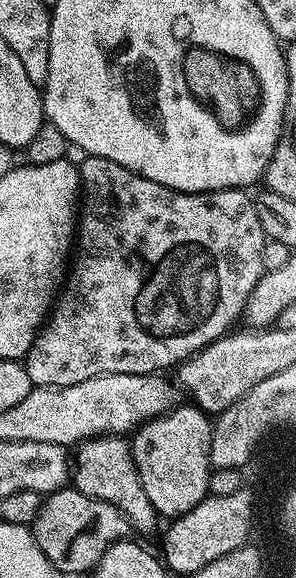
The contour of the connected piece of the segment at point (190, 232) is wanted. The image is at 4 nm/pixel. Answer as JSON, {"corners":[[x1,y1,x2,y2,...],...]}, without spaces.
{"corners":[[86,155,83,160,78,167,80,214,76,219,76,250,73,252,72,266,65,280,66,288,64,283,57,296,56,306,42,324,42,329,24,360,31,384,36,387,80,385,80,381,88,381,92,377,108,373,152,375,162,373,165,367,177,368,178,364,227,334,235,326,233,323,243,314,248,293,263,273,262,246,266,243,267,237,262,232,260,220,256,215,255,200,250,195,246,196,245,190,229,187,223,191,174,191,171,187,165,187,156,181,148,181,148,177,138,175,132,169,124,169,124,165,116,165,116,161,108,161,95,155]]}

